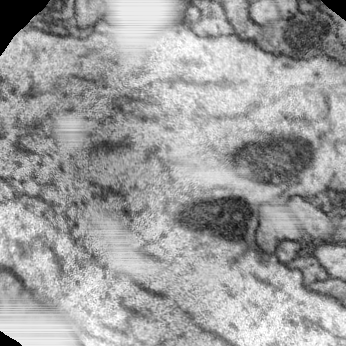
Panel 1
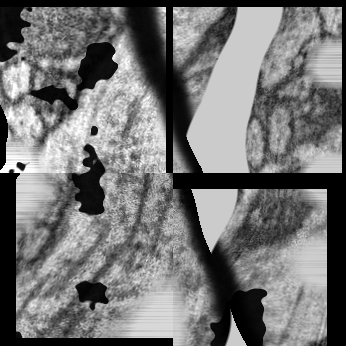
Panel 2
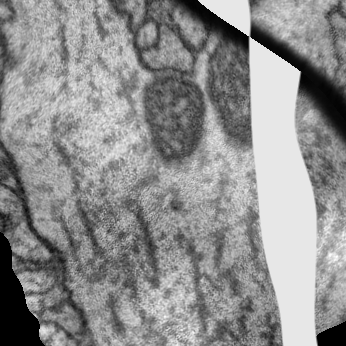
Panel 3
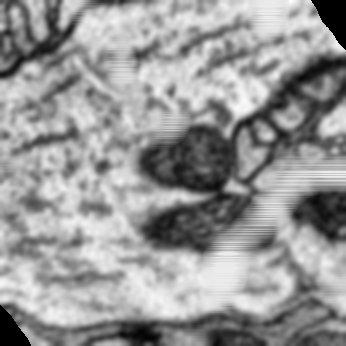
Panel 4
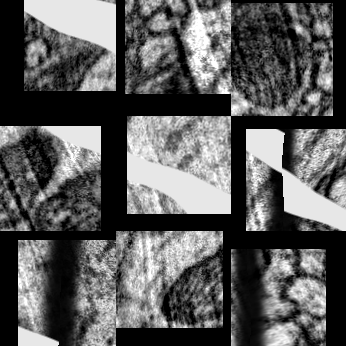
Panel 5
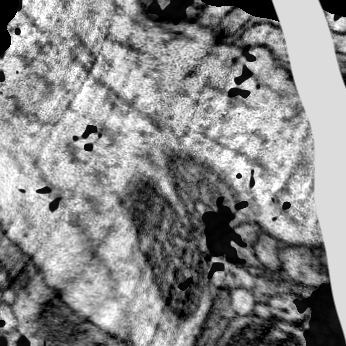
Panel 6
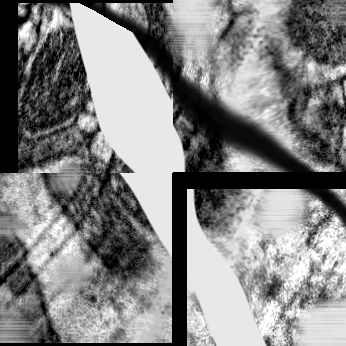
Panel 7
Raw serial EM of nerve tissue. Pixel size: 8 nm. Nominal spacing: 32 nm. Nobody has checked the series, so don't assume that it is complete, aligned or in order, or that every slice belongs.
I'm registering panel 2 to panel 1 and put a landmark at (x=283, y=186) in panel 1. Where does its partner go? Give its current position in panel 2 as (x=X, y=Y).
(x=284, y=167)

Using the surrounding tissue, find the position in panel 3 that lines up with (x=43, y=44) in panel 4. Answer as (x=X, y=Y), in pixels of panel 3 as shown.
(x=59, y=275)

